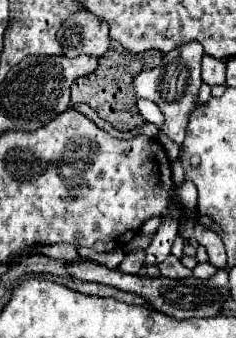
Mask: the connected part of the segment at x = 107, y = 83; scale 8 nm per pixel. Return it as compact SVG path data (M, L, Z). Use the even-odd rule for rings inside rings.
M111 41L109 51L99 59L97 71L79 77L71 85L71 103L87 103L91 109L97 111L97 115L105 121L109 121L119 131L133 131L139 125L145 123L145 119L137 111L137 95L133 91L133 79L147 69L155 69L163 59L161 51L145 51L145 53L129 53L123 49L117 41Z

